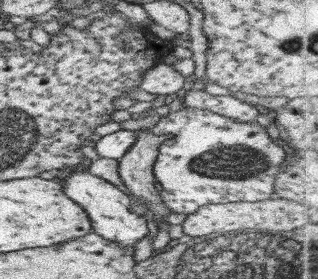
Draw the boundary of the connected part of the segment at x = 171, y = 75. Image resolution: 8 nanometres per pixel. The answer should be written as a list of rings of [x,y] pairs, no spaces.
[[[159,64],[151,67],[144,75],[143,82],[139,88],[149,92],[149,94],[178,94],[183,82],[183,76],[175,71],[171,65]]]

